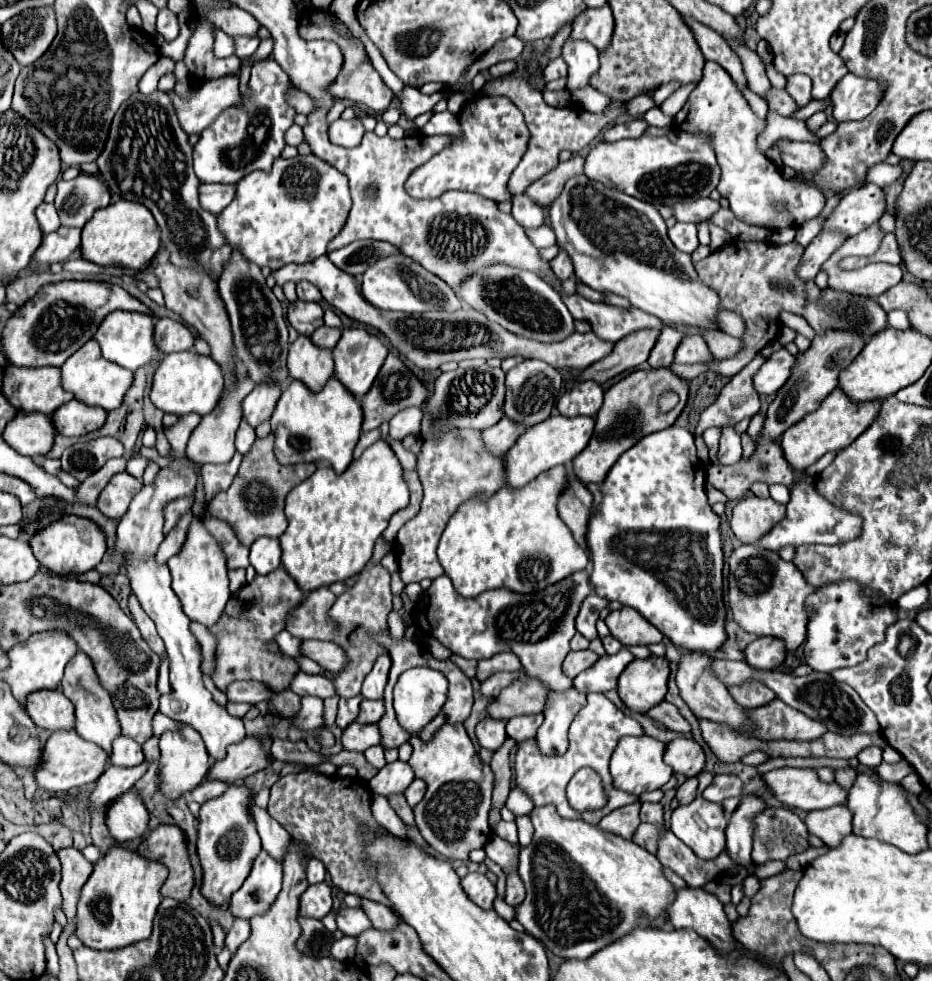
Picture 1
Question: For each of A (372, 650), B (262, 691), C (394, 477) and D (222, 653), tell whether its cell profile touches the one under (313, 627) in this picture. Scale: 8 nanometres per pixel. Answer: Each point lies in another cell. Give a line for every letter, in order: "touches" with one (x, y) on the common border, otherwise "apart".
A: touches (332, 619)
B: apart
C: touches (317, 588)
D: touches (294, 609)

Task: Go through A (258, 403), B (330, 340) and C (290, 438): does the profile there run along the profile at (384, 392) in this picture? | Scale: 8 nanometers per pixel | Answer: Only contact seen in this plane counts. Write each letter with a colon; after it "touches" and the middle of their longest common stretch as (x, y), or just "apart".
A: apart
B: apart
C: touches (362, 415)

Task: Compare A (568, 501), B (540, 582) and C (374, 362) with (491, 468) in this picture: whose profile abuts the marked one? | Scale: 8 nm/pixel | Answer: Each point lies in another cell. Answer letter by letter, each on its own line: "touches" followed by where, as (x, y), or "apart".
A: apart
B: touches (443, 531)
C: apart

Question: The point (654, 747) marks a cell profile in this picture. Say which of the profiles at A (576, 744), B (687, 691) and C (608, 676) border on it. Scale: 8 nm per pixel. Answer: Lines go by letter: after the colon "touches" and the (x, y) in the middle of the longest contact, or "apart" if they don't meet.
A: touches (609, 770)
B: apart
C: apart

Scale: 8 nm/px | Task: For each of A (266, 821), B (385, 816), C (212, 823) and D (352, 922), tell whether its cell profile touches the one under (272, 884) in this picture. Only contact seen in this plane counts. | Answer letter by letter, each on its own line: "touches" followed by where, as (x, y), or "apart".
A: touches (271, 856)
B: apart
C: touches (245, 878)
D: apart

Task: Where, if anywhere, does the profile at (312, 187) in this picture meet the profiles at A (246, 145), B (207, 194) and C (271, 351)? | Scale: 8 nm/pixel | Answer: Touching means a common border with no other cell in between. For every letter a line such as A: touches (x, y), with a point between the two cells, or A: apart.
A: touches (259, 169)
B: touches (230, 201)
C: touches (247, 257)

